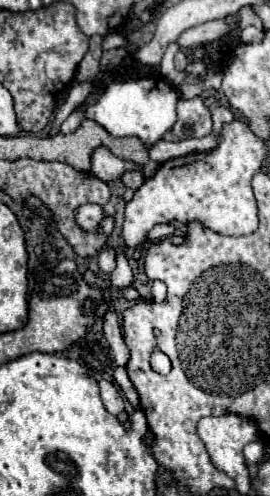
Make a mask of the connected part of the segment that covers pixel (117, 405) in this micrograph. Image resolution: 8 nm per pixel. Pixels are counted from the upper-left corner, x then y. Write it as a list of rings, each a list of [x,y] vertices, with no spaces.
[[[102,379],[98,384],[100,384],[100,394],[102,394],[102,402],[104,402],[106,410],[110,414],[118,416],[124,410],[124,398],[122,398],[120,390],[112,382],[108,382],[108,380]]]

